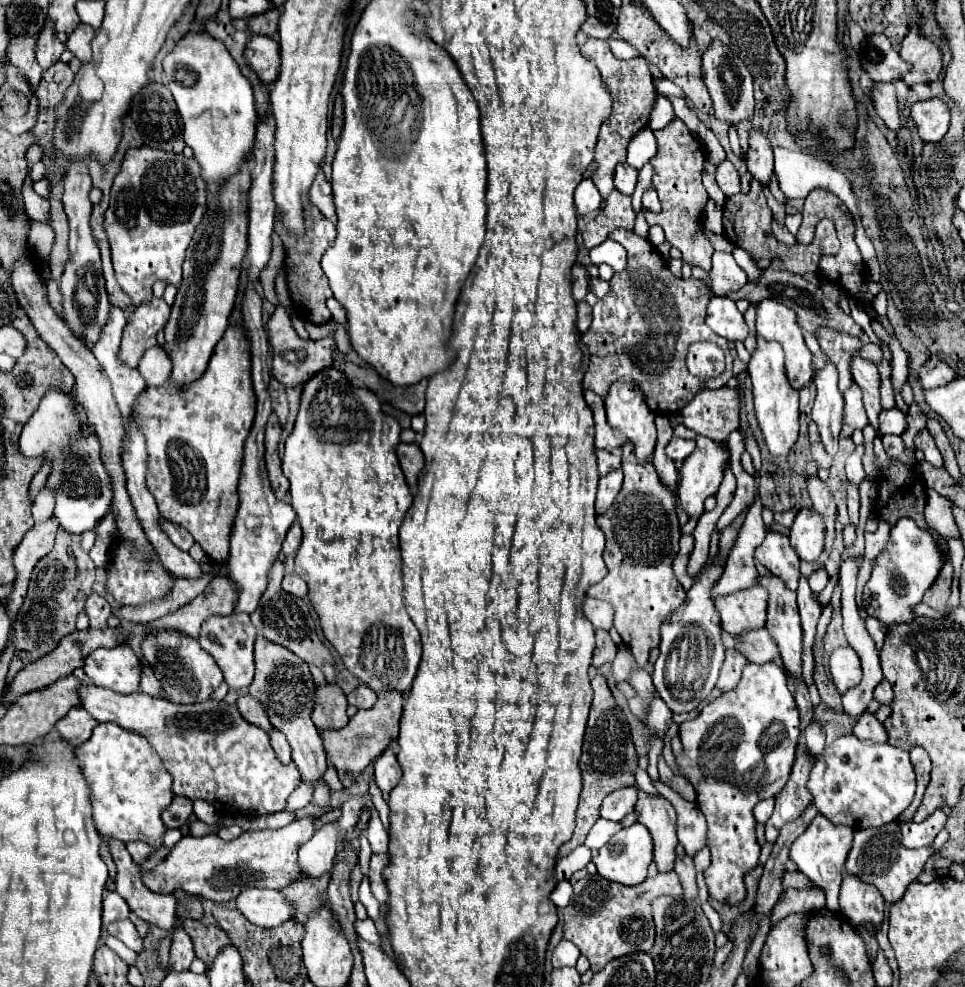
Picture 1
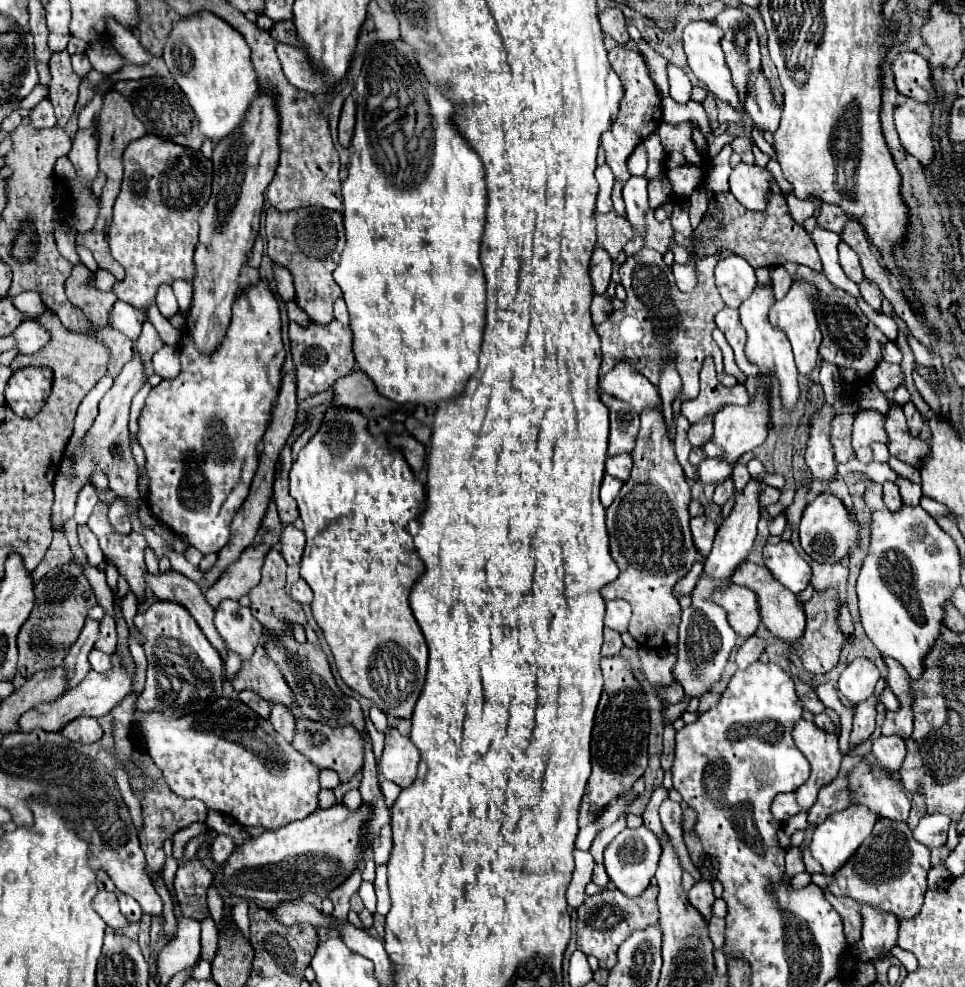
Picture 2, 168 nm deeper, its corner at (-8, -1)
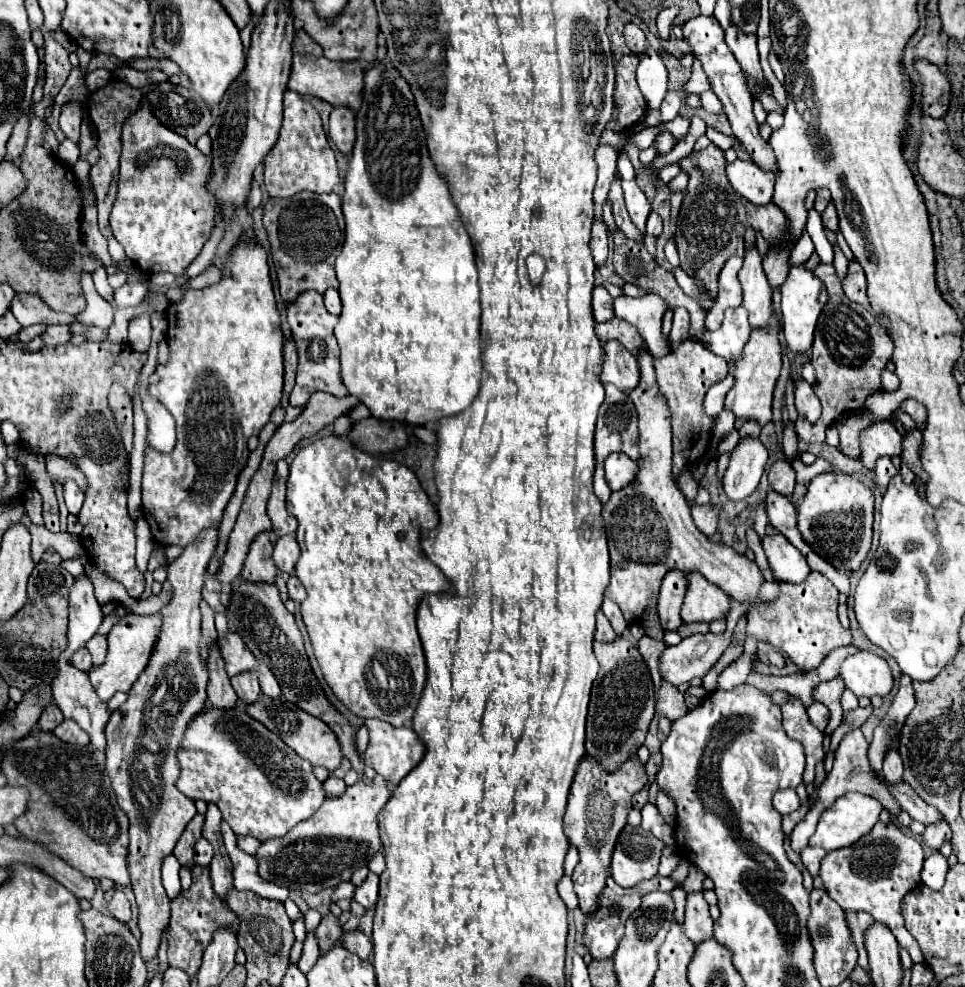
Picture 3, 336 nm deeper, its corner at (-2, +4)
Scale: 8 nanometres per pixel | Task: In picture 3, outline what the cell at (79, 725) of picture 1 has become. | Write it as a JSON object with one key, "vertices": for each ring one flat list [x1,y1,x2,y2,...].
{"vertices":[[64,719,52,733,56,733,56,737,60,737,62,741,68,741,74,745,88,745,90,743,88,733,72,719]]}

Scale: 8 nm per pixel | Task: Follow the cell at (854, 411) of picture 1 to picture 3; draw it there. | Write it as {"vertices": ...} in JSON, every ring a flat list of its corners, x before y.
{"vertices":[[878,421,860,431,860,461,866,469,874,469,874,463,882,455,900,455,900,433,890,421]]}

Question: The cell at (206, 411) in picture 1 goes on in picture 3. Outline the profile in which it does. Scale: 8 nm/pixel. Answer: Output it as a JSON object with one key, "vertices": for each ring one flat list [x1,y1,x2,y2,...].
{"vertices":[[242,241,230,255,230,259,224,263,222,267,224,271,224,279,216,285,198,289,198,291,188,291,184,293,182,301,178,305,170,305,166,309,166,319,168,319,168,331,166,331,166,341,170,347,170,357,164,365,156,367,156,375,160,377,160,381,156,385,148,387,150,397,154,397,158,403,162,403,174,417,176,421,176,433,178,433,178,441,174,445,174,449,170,453,162,453,156,451,152,447,146,447,144,451,144,477,142,477,142,511,144,517,150,525,152,537,158,543,166,543,166,545,180,545,186,547,190,543,194,543,198,539,198,535,210,527,218,527,224,515,224,509,236,489,236,481,240,471,244,469,246,461,248,461,248,439,252,435,258,435,262,431,262,427,270,421,272,411,276,409,276,405,280,403,282,397,282,375,284,375,284,365,282,365,282,345,284,345,284,337,280,331,280,315,276,309,276,299,274,299,274,291,272,291,272,281,270,281,270,271,268,271,268,261,266,261,266,253,262,247,248,247,246,241]]}

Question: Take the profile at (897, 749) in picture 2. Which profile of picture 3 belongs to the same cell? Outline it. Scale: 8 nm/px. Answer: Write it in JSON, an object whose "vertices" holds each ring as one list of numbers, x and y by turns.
{"vertices":[[884,761,884,777,888,783,896,783,896,781,902,781,902,761]]}

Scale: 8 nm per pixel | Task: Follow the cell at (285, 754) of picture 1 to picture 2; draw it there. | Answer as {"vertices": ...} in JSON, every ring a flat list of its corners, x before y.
{"vertices":[[270,702,272,710,270,710,270,722,276,728,278,734,282,734,288,742,292,742,294,738,294,714,288,706,282,706,282,702]]}

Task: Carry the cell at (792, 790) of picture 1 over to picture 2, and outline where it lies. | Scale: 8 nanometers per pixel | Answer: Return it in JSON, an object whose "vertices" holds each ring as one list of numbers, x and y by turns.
{"vertices":[[800,718,794,724,792,738,812,766,810,778,796,790,800,808,808,810,816,802,818,790,836,778,842,754,838,752,838,736,818,730,810,718]]}

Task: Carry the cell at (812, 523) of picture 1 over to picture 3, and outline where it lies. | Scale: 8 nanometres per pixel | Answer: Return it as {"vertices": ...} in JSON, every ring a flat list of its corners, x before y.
{"vertices":[[840,471,818,475,810,481,808,491,798,507,798,531,814,553,824,557,832,567,854,571,866,559,872,543,872,491,850,475]]}

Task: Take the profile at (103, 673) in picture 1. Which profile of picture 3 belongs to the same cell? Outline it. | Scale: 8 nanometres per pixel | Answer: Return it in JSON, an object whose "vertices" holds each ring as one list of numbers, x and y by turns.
{"vertices":[[80,649,80,653,76,653,76,657,72,657,72,663,82,669,82,671,88,671,92,667,92,657,90,657,90,651,88,649]]}

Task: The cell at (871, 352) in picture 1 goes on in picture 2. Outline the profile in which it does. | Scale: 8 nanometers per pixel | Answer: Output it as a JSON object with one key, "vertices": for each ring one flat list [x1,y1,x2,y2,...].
{"vertices":[[880,362,878,368,872,374,872,382,880,388,880,392,892,394,898,386,904,384,904,374,902,374,900,366,888,364,888,362]]}

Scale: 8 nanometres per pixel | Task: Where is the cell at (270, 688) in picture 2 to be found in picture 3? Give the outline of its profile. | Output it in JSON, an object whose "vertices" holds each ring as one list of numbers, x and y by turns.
{"vertices":[[228,633,228,637,220,641,220,651,224,653,226,671,230,677,258,669,256,657,248,651,244,641,236,633]]}

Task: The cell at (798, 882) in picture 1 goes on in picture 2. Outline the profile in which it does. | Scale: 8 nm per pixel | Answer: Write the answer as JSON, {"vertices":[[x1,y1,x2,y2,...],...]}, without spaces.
{"vertices":[[828,890,824,894,826,894,828,902,836,908,836,912,840,914,840,918,844,922,844,934,846,934,848,944,858,942,860,940,860,928,862,928,862,912,860,912,858,902,848,900,848,898,836,898]]}

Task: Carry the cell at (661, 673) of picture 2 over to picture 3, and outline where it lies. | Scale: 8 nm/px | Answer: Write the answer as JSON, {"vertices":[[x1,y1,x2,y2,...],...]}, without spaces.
{"vertices":[[732,611,728,615,728,621,726,621,726,631,724,635,714,635,714,633,706,633,706,635,692,635,688,639,682,639,680,645,674,645,674,647,666,647,658,659,658,669,660,669,660,675,664,681,672,683,672,685,680,685,680,683,688,683,690,679,694,677,704,677,708,673,708,669,718,661,718,657,728,649,730,645,730,637,732,637,732,631,736,627,736,621,738,621,740,615,736,615,736,611]]}

